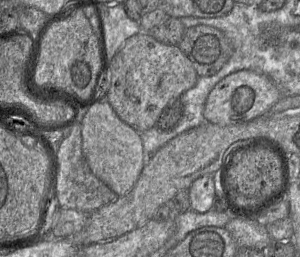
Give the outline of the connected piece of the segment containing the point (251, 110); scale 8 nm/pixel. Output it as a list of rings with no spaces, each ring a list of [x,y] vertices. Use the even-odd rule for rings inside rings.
[[[240,70],[223,78],[211,90],[205,103],[204,118],[206,122],[220,126],[251,121],[268,112],[282,96],[278,86],[266,75]]]

